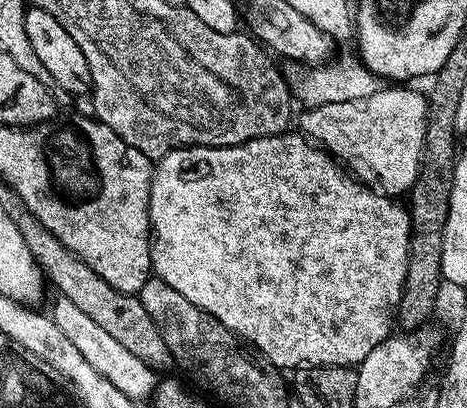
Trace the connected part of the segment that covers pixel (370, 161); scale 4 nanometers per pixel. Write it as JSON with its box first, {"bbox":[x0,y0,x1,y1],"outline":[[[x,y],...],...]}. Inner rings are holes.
{"bbox":[297,87,427,199],"outline":[[[386,87],[375,95],[345,103],[304,108],[297,117],[302,136],[326,149],[374,193],[396,199],[410,194],[425,143],[427,98],[415,87]],[[303,128],[303,129],[302,129]]]}

